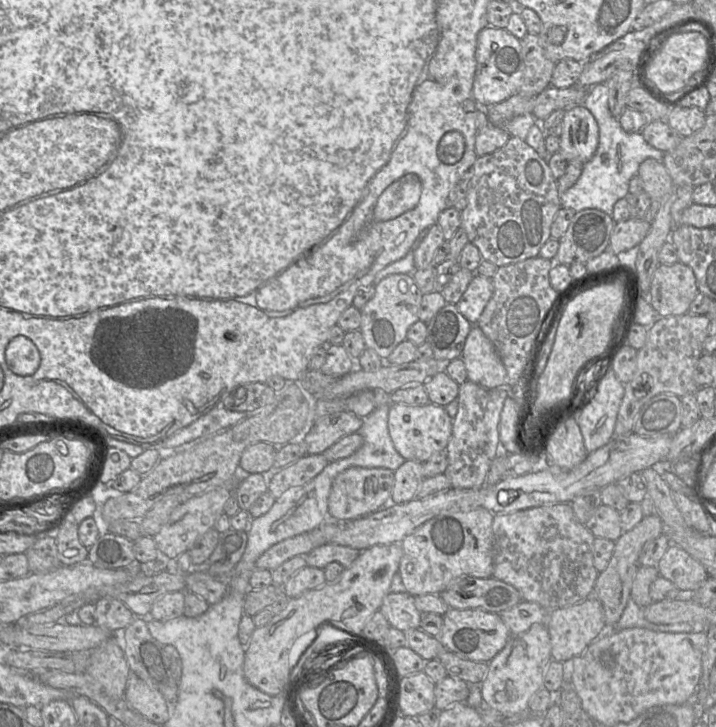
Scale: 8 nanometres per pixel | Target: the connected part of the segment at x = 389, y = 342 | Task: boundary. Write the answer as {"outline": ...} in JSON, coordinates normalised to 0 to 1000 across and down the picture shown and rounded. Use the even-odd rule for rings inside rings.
{"outline":[[[546,377],[524,392],[521,409],[503,426],[501,454],[511,479],[521,480],[539,497],[553,476],[567,468],[573,448],[585,440],[584,428],[589,407],[575,377]]]}

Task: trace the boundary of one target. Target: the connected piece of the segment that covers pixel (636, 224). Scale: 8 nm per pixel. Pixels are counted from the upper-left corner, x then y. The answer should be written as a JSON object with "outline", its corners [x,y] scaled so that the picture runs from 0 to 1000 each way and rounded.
{"outline":[[[878,300],[859,307],[849,344],[863,351],[865,348],[892,338],[908,316],[909,307],[899,301]]]}

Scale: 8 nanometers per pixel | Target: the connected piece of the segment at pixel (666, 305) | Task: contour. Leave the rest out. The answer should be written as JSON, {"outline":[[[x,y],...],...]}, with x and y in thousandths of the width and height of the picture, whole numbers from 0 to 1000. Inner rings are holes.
{"outline":[[[946,360],[920,365],[908,391],[908,418],[923,436],[954,433],[976,403],[968,371]]]}

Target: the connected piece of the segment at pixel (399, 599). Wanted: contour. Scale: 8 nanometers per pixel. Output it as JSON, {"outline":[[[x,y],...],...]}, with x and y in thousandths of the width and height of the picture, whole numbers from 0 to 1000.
{"outline":[[[543,814],[536,821],[529,839],[539,849],[546,862],[560,868],[587,862],[589,843],[581,836],[578,821],[570,814]]]}

